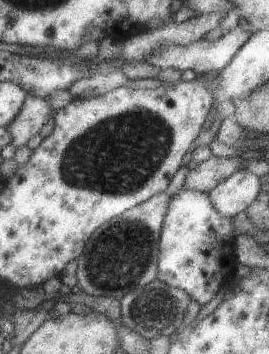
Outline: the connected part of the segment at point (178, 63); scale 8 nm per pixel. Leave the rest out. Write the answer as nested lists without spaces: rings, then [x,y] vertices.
[[[237,25],[214,41],[199,39],[185,46],[155,49],[146,62],[157,69],[173,68],[180,72],[190,69],[196,76],[216,73],[226,67],[248,38],[249,33]]]

